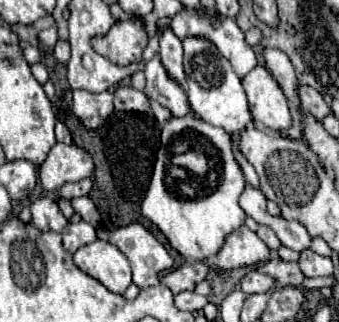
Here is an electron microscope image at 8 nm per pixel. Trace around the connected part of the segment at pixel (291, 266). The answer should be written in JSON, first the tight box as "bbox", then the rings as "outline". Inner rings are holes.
{"bbox":[258,259,304,287],"outline":[[[270,259],[258,267],[258,271],[270,275],[278,285],[292,285],[300,287],[304,275],[298,269],[298,263],[286,263],[282,259]]]}

